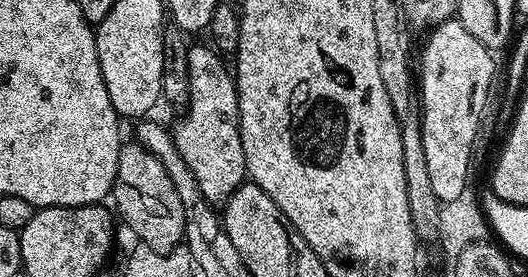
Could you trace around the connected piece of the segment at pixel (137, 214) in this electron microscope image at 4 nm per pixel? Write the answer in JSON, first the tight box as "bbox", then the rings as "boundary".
{"bbox":[112,144,188,253],"boundary":[[[123,144],[118,153],[112,190],[113,208],[121,224],[123,221],[138,236],[141,244],[160,253],[169,253],[177,246],[174,245],[177,241],[179,244],[183,240],[186,232],[188,222],[184,207],[180,203],[180,195],[176,195],[176,187],[168,171],[164,171],[164,163],[160,163],[160,159],[143,144],[133,144]]]}

